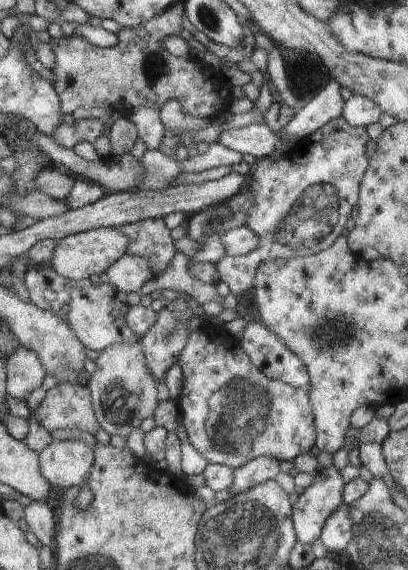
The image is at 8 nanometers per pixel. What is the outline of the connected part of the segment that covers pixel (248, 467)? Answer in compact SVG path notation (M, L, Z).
M262 456L235 470L234 495L250 491L253 487L274 480L280 473L280 461L276 456Z

